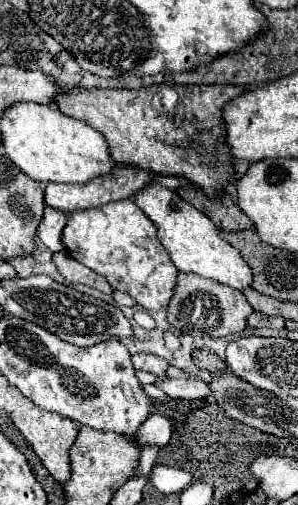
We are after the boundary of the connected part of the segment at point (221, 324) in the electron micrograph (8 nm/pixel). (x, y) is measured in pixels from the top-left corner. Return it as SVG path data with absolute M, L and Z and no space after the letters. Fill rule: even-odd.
M178 273L176 289L168 305L168 321L180 331L194 335L210 335L210 337L226 337L232 333L242 333L246 327L246 319L254 309L248 305L242 291L226 287L218 281L204 279L194 273Z

